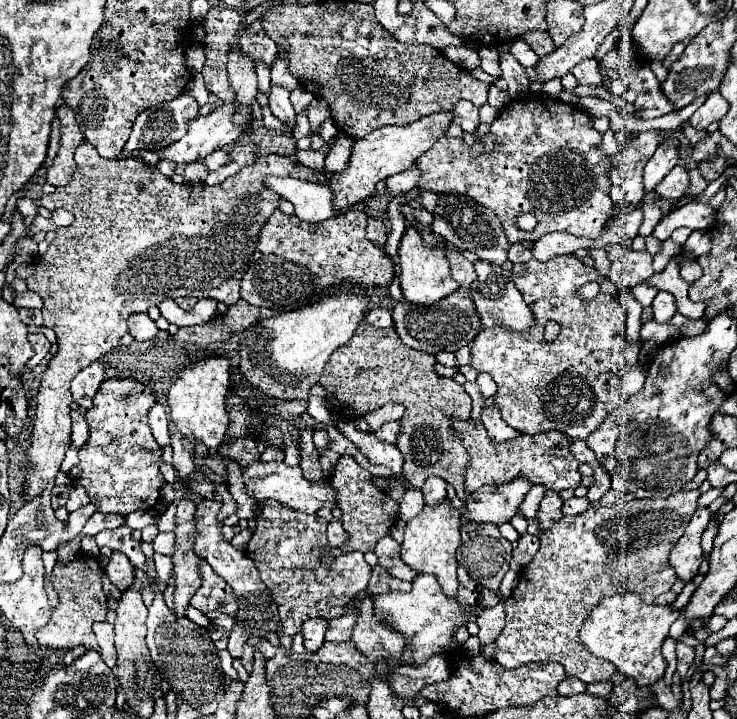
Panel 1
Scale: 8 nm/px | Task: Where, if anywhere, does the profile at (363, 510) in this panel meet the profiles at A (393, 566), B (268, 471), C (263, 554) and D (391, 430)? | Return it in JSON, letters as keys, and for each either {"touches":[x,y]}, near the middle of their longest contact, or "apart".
{"A":{"touches":[378,540]},"B":{"touches":[336,491]},"C":{"touches":[342,553]},"D":"apart"}

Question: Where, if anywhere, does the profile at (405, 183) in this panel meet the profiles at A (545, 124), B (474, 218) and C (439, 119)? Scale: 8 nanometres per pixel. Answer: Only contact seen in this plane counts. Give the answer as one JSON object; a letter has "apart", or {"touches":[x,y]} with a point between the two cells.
{"A":{"touches":[420,172]},"B":"apart","C":{"touches":[399,172]}}

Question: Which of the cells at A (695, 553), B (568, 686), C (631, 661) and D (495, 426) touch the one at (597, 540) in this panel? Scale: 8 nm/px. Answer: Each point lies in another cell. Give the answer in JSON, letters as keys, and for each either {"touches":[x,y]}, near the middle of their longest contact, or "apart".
{"A":{"touches":[677,541]},"B":{"touches":[577,678]},"C":{"touches":[587,615]},"D":"apart"}

